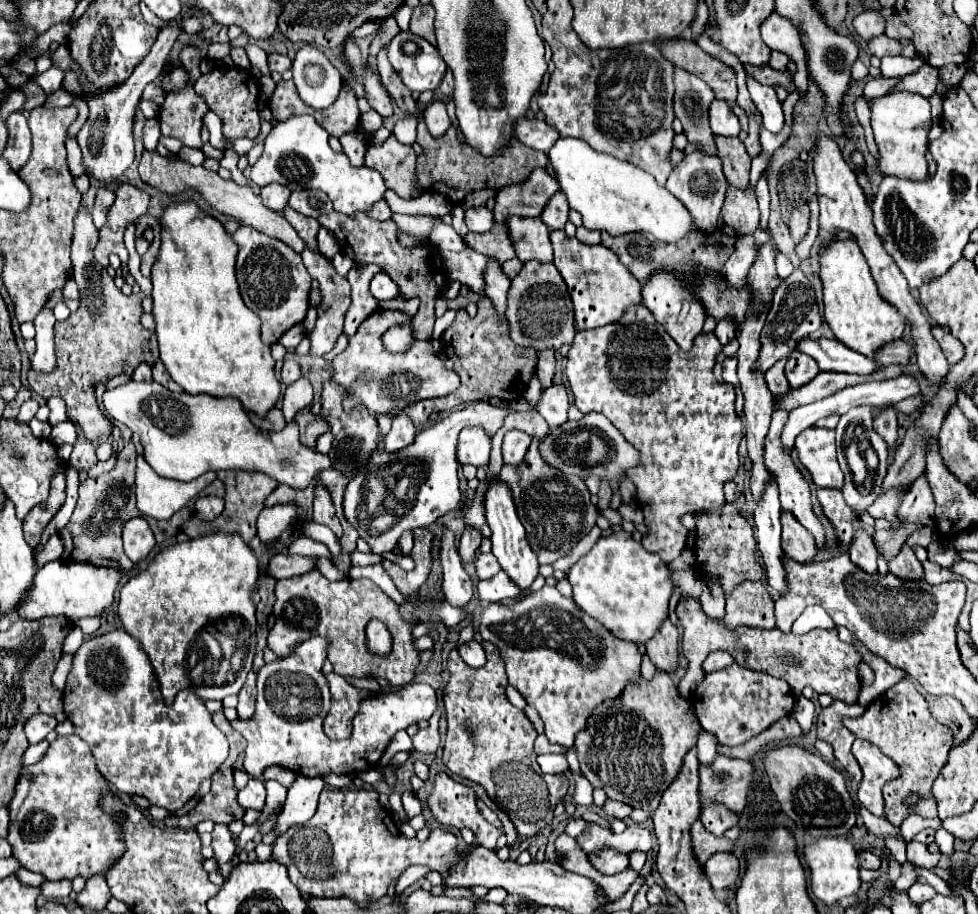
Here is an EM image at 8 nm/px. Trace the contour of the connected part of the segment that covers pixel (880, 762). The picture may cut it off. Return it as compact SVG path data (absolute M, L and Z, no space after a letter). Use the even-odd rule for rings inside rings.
M856 740L852 746L852 754L856 756L864 776L858 788L858 800L878 818L884 818L884 796L882 786L900 776L894 760L884 756L876 746L866 740Z

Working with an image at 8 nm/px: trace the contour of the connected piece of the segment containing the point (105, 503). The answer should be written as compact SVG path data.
M128 442L122 448L122 454L118 456L118 464L110 472L106 472L94 480L88 478L86 482L80 484L78 504L74 508L74 514L72 514L68 526L64 528L64 532L60 532L64 550L66 550L64 556L68 560L116 568L116 570L132 570L134 568L134 564L130 562L130 558L124 554L124 548L122 548L122 528L130 518L140 516L140 512L136 510L136 498L134 498L136 456L138 454L134 450L134 444Z

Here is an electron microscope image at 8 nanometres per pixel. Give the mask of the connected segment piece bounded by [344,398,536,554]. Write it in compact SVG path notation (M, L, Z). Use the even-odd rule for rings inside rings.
M520 398L516 402L508 402L508 408L494 408L486 400L474 402L464 410L456 410L448 414L442 422L432 428L418 432L412 446L388 454L378 450L368 466L350 480L344 492L344 516L358 530L360 538L368 542L374 554L392 552L396 548L398 538L406 530L428 528L440 516L456 510L460 502L460 488L456 476L456 440L458 432L464 426L480 426L492 438L504 424L504 418L512 412L534 412L536 408Z

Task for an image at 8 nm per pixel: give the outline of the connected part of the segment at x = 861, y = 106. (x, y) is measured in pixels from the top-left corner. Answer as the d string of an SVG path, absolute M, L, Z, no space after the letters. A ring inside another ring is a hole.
M864 96L856 98L854 102L854 110L856 110L856 116L858 116L858 122L862 124L864 132L866 132L866 144L868 144L868 150L878 156L878 148L874 144L874 138L872 138L872 128L870 128L870 108L868 108L868 102Z

